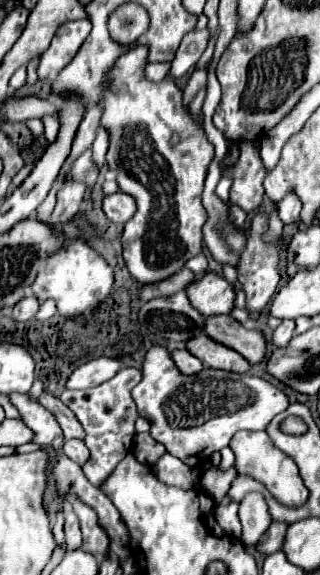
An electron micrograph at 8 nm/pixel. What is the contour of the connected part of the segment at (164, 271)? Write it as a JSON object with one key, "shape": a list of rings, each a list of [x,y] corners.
{"shape":[[[136,44],[134,48],[130,48],[126,54],[122,54],[116,62],[116,78],[108,82],[106,90],[100,96],[98,108],[102,110],[102,118],[100,118],[100,126],[108,132],[108,152],[106,152],[106,164],[110,170],[116,172],[116,182],[120,186],[122,192],[130,194],[136,200],[136,214],[124,224],[124,232],[122,232],[122,250],[124,250],[124,260],[126,266],[130,270],[130,274],[140,282],[140,284],[148,284],[148,282],[158,282],[168,278],[170,274],[174,274],[176,270],[180,270],[184,266],[184,262],[188,262],[192,256],[202,252],[202,234],[200,234],[200,226],[204,224],[204,206],[202,206],[202,188],[204,188],[204,180],[208,174],[208,166],[214,160],[214,144],[206,138],[204,128],[182,108],[182,90],[176,86],[174,80],[162,80],[160,84],[150,82],[146,78],[146,64],[148,64],[148,46],[144,44]]]}

